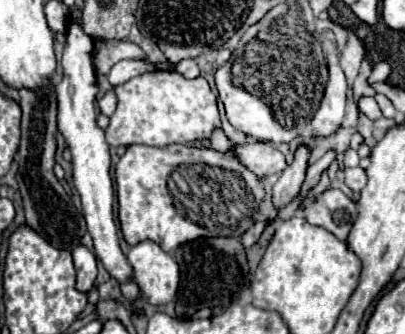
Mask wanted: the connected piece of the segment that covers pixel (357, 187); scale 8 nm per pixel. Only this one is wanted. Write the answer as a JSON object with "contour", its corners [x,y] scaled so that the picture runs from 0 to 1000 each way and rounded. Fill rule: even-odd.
{"contour":[[[874,500],[874,506],[849,506],[849,518],[854,518],[854,554],[869,572],[889,578],[904,554],[904,512],[894,500]]]}

